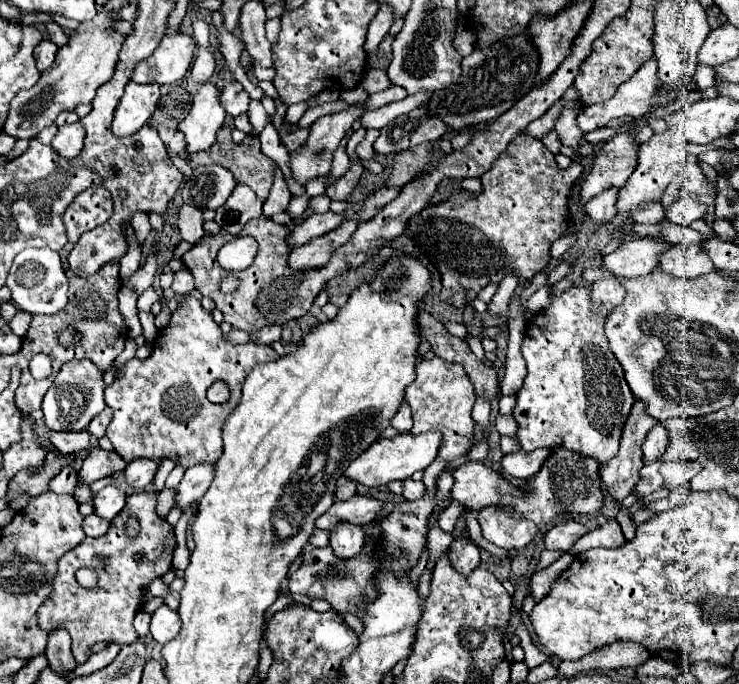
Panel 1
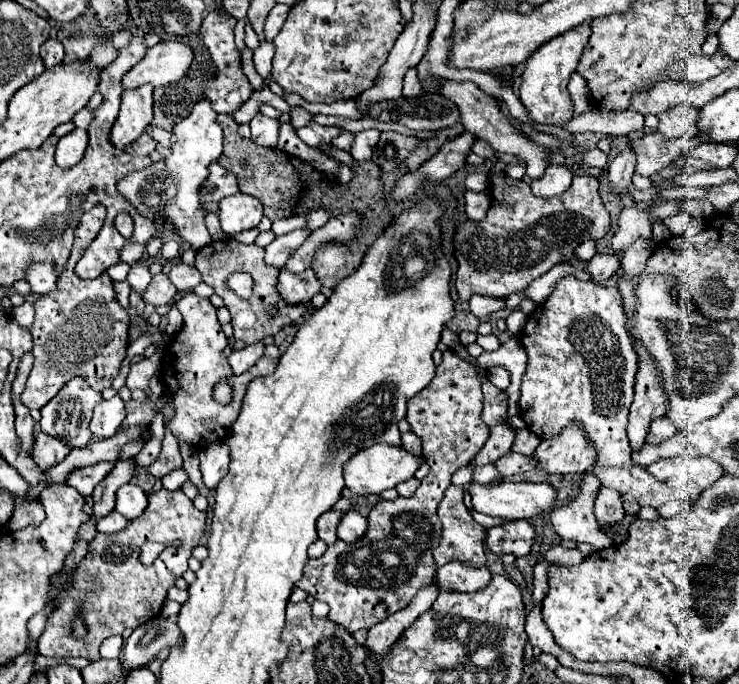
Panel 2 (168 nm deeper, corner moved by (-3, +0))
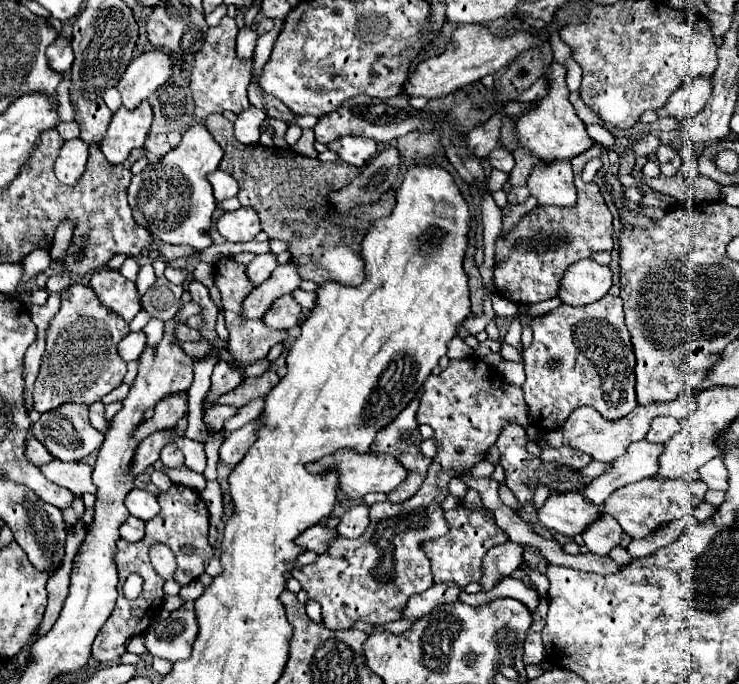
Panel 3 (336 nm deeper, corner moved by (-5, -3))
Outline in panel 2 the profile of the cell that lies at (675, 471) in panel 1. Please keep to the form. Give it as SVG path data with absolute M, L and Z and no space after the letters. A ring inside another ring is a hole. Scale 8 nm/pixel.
M705 457L691 459L689 477L691 477L691 481L695 481L701 489L713 485L721 475L723 475L723 469L721 469L721 465L717 465L715 461L705 459Z

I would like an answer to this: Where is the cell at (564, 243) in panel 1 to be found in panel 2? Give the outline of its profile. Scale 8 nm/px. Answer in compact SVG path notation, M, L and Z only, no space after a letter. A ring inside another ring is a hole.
M583 241L583 243L575 249L575 257L583 259L583 261L589 261L595 253L597 253L597 249L595 249L595 241Z

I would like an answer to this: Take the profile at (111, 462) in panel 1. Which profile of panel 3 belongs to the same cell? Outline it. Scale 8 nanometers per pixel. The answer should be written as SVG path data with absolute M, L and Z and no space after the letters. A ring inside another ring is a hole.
M53 460L51 464L39 466L43 476L53 484L59 484L73 492L75 496L83 496L85 492L95 494L95 484L91 482L91 468L85 462L59 462Z

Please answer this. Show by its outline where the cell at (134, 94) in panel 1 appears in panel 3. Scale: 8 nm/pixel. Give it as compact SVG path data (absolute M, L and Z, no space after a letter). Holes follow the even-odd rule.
M143 102L133 112L129 112L127 108L119 108L113 114L113 120L101 142L101 152L105 154L107 162L119 164L131 154L131 150L143 148L149 126L151 126L149 102Z

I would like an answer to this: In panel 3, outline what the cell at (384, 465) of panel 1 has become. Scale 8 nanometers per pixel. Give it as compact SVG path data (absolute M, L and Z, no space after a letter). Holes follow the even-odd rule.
M343 450L337 454L331 454L327 458L321 458L317 462L309 462L307 470L311 474L325 474L325 472L337 472L339 474L339 488L349 498L361 498L369 492L391 492L395 490L405 478L407 470L389 454L359 454L353 450Z

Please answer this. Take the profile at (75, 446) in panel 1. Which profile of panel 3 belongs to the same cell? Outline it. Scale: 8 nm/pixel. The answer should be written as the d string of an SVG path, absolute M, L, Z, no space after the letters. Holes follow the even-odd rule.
M31 436L27 440L27 460L31 460L31 464L35 464L35 466L41 466L41 464L51 462L53 456L47 452L47 448L37 438Z

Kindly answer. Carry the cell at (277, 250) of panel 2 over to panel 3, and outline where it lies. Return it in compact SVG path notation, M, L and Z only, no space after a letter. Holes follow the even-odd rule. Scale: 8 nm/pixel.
M267 252L267 254L255 256L255 258L247 264L245 272L247 272L247 278L251 280L253 286L259 286L263 280L267 280L267 278L271 276L271 272L273 272L275 266L277 266L277 260L275 260L275 258L277 258L277 256L275 256L273 252Z

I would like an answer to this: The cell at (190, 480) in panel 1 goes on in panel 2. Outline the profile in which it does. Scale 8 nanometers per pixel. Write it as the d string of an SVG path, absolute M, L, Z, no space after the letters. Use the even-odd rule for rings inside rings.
M217 441L199 451L199 471L203 475L203 483L209 489L215 489L219 479L225 477L229 465L229 447L225 441Z

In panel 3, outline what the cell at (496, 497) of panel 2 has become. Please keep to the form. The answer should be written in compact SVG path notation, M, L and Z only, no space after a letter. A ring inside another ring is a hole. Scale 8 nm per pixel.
M577 492L551 494L543 508L539 510L539 522L545 528L555 530L569 538L585 532L589 524L595 522L599 516L601 516L599 506L591 504L591 500Z

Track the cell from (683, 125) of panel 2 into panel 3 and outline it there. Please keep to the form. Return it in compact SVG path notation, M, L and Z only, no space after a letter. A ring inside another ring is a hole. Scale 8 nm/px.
M695 76L685 80L677 92L673 92L663 108L667 116L687 120L703 110L711 96L711 76Z

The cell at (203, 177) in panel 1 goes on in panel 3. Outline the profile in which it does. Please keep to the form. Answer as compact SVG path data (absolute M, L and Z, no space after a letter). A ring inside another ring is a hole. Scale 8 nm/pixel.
M215 170L213 174L209 174L209 182L211 182L211 186L213 186L213 192L215 192L217 202L221 202L221 200L225 200L225 198L237 196L239 184L237 184L237 180L235 180L231 174L221 172L221 170Z

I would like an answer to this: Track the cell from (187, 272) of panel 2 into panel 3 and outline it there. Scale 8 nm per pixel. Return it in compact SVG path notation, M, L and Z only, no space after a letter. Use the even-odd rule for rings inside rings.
M167 266L165 268L165 278L173 284L185 284L187 280L187 270L185 268L173 268L173 266Z

